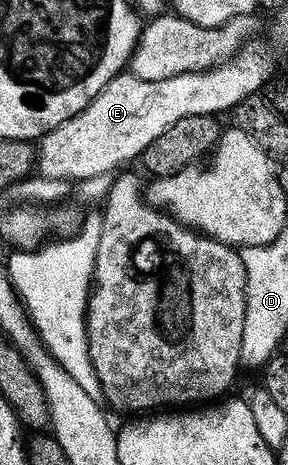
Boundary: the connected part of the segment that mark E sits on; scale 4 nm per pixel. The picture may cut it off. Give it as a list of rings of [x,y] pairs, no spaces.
[[[250,47],[241,48],[239,50],[239,52],[237,52],[235,55],[229,57],[228,60],[221,61],[219,65],[214,65],[214,66],[212,66],[211,69],[199,69],[198,71],[194,71],[193,73],[183,73],[182,75],[174,75],[170,79],[158,79],[157,81],[147,81],[146,79],[140,79],[140,78],[136,77],[131,71],[121,72],[119,75],[113,77],[112,81],[110,83],[106,83],[106,87],[104,88],[104,90],[101,93],[99,93],[99,95],[97,95],[97,97],[94,98],[94,100],[92,100],[92,102],[90,102],[90,104],[88,104],[81,111],[81,113],[79,113],[78,115],[74,115],[70,119],[66,119],[66,123],[62,123],[58,127],[54,127],[49,133],[45,133],[43,137],[39,138],[39,141],[38,141],[38,173],[39,173],[39,176],[42,176],[42,177],[49,176],[51,178],[66,179],[66,180],[72,181],[73,183],[78,183],[81,181],[85,181],[86,179],[90,179],[94,175],[102,175],[103,173],[111,174],[113,172],[112,169],[117,168],[116,170],[119,170],[121,167],[124,167],[124,166],[119,167],[119,165],[124,165],[127,163],[127,161],[134,160],[135,157],[137,160],[137,158],[139,158],[141,155],[144,154],[144,152],[146,151],[146,147],[150,147],[150,143],[154,143],[154,139],[158,139],[158,135],[162,135],[162,131],[166,131],[166,127],[174,127],[174,123],[178,123],[178,119],[186,119],[190,115],[221,115],[220,113],[226,112],[227,109],[228,109],[228,112],[235,110],[236,105],[238,103],[242,103],[242,99],[246,99],[247,97],[259,94],[261,92],[261,90],[263,90],[263,88],[264,88],[265,81],[267,81],[269,79],[269,77],[271,76],[271,73],[272,73],[272,70],[270,70],[272,61],[270,58],[268,58],[267,51],[264,49],[248,49],[248,48],[250,48]]]

